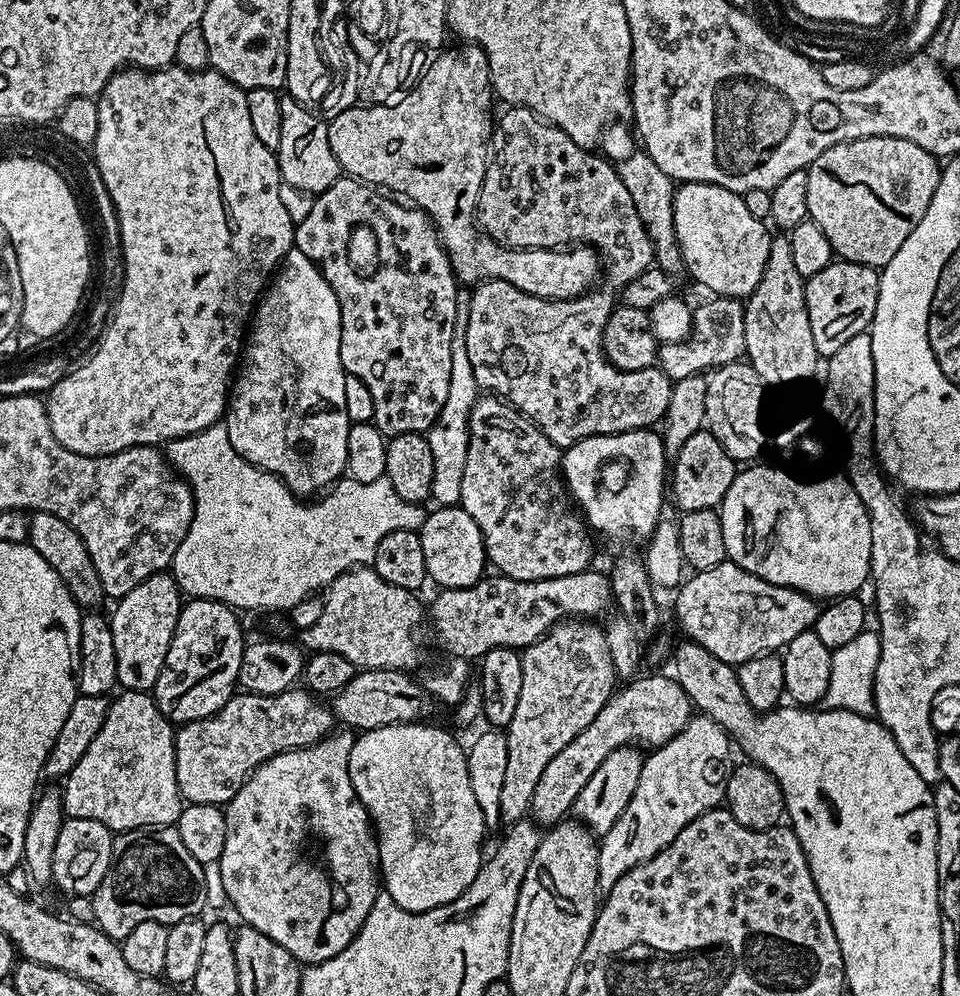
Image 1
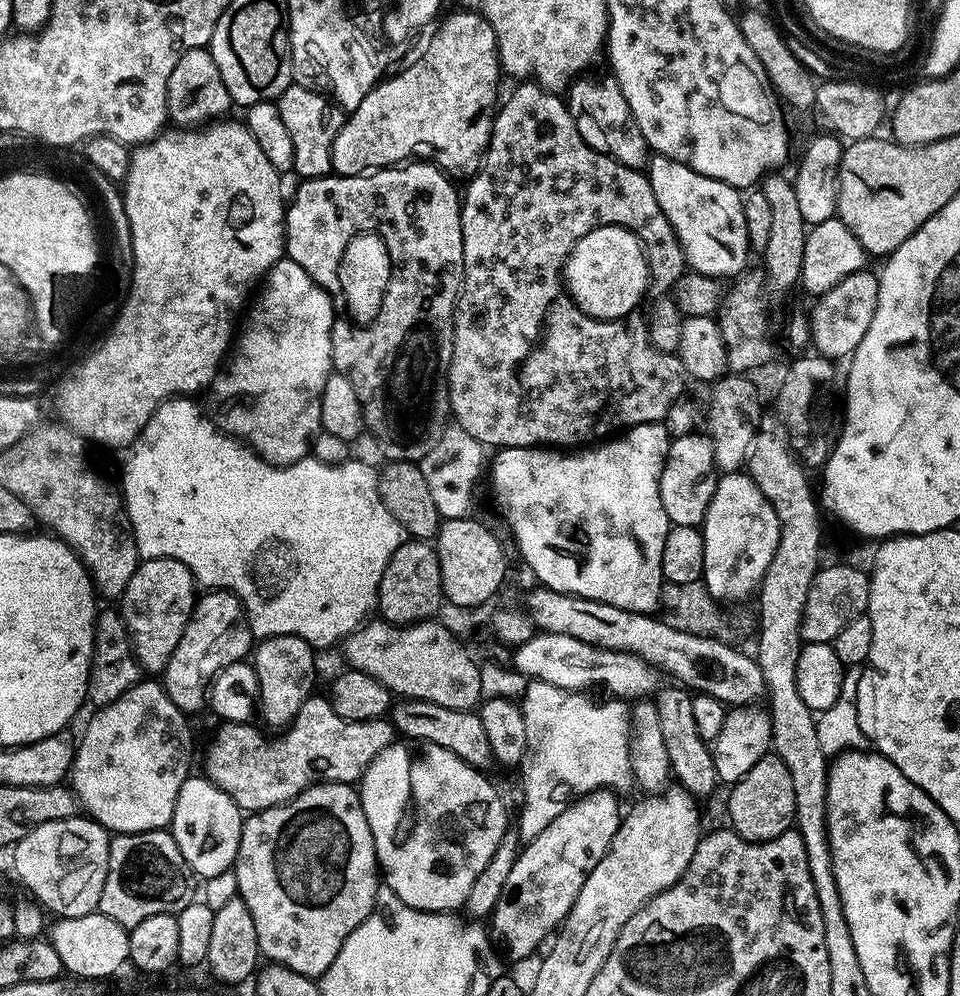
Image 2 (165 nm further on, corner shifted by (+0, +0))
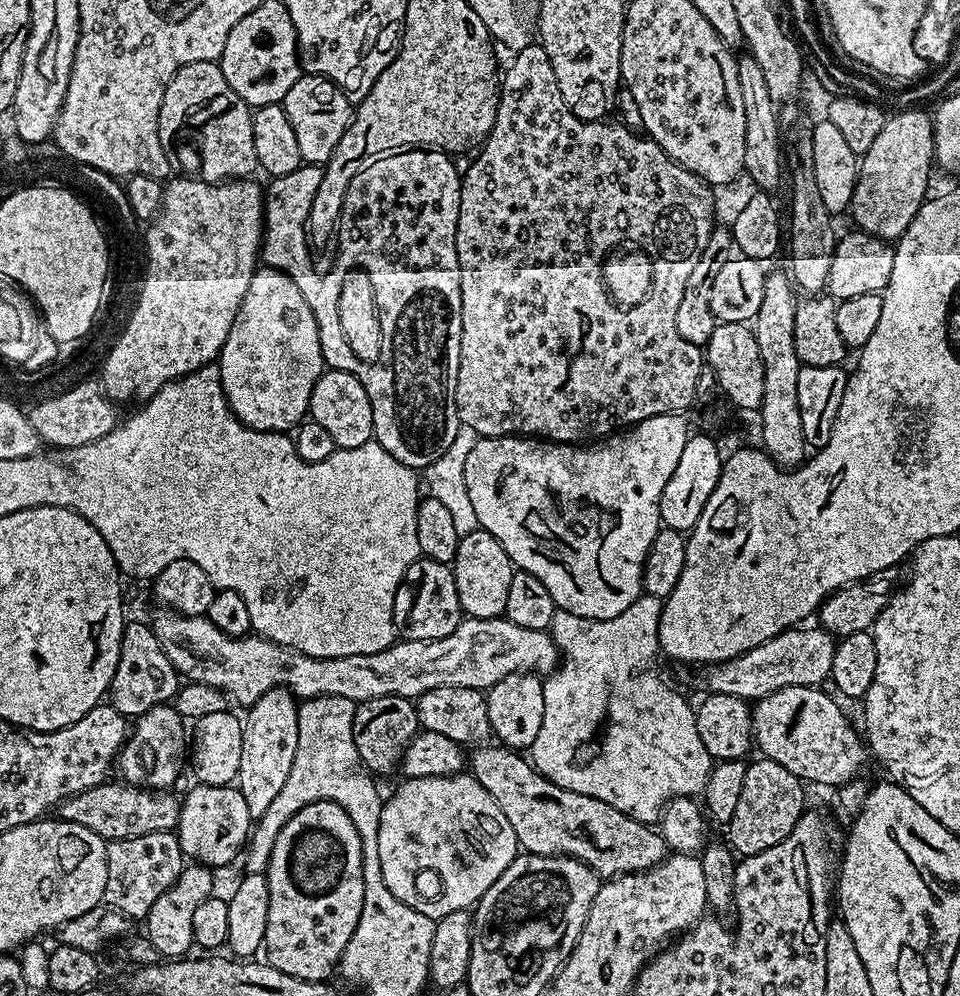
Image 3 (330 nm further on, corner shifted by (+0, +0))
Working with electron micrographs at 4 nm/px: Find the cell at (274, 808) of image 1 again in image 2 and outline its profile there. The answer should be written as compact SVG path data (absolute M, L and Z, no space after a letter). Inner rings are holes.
M317 782L284 804L251 813L242 826L234 871L236 891L242 902L246 904L246 908L250 910L257 931L257 946L261 957L267 958L273 964L281 964L298 974L313 978L323 976L325 970L330 966L330 962L334 962L334 958L338 958L338 950L342 950L344 939L375 909L376 893L382 888L382 876L376 863L376 851L374 850L374 838L370 834L370 822L366 822L366 814L362 810L359 791L350 784Z

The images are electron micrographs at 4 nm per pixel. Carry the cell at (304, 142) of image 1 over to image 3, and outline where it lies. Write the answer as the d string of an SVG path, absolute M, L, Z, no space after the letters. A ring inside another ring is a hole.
M302 74L290 86L282 101L286 110L286 118L290 118L290 126L294 126L294 135L298 137L298 150L302 150L304 164L323 166L334 154L338 142L348 124L352 121L354 104L349 93L325 76Z

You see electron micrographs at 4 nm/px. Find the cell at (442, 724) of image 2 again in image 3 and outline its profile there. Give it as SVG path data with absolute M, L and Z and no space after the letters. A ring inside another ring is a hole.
M484 742L473 747L470 752L470 775L494 798L498 810L506 814L506 822L514 826L517 845L525 853L534 856L573 856L574 859L589 864L601 878L626 876L630 872L645 872L660 863L666 856L663 837L655 827L636 820L632 816L616 810L614 806L599 801L598 798L578 794L547 780L537 772L519 751L505 748L496 742Z

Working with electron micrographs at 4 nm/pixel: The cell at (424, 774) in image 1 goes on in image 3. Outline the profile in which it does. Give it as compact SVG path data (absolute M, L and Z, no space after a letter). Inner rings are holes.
M470 774L454 776L426 776L408 778L396 788L392 797L384 800L384 809L378 826L378 858L382 862L382 878L390 886L390 894L398 902L416 908L418 914L426 914L433 922L441 920L446 914L471 909L498 882L502 870L510 866L518 855L518 845L514 826L506 822L506 814L498 810L494 798ZM420 872L436 876L440 889L433 896L420 900Z

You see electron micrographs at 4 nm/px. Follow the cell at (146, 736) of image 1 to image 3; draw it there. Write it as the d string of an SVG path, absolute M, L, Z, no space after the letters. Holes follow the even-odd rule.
M171 703L158 704L146 710L144 716L135 717L134 723L131 725L128 739L124 741L124 747L121 748L118 757L118 772L120 772L125 781L129 784L143 786L146 788L155 788L157 790L168 790L173 787L172 783L180 776L184 764L186 768L186 757L190 752L190 736L184 732L185 717L181 716L180 711Z

